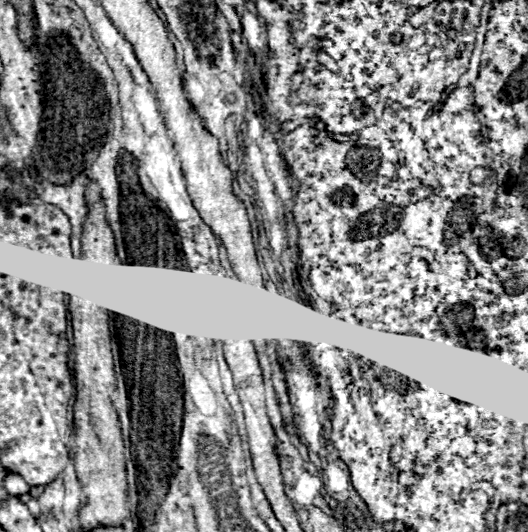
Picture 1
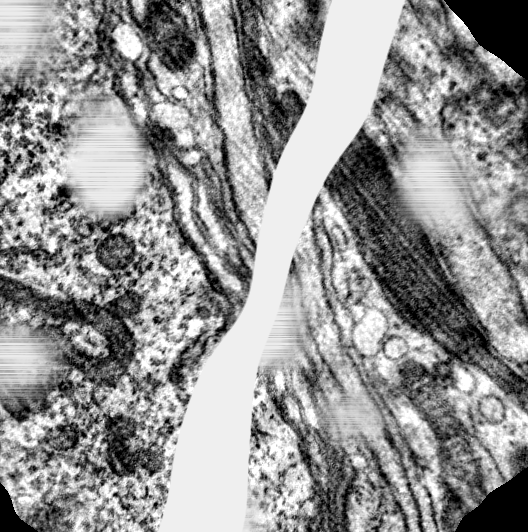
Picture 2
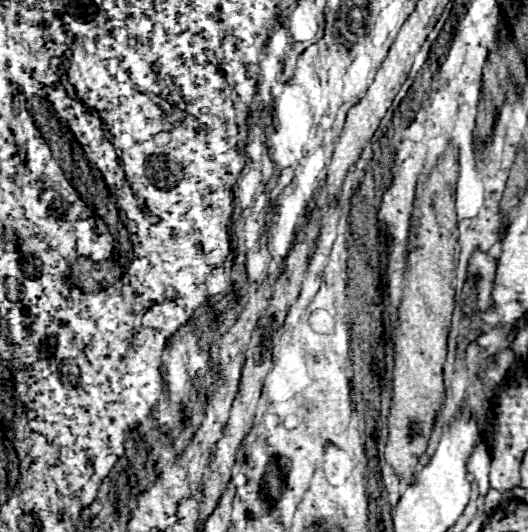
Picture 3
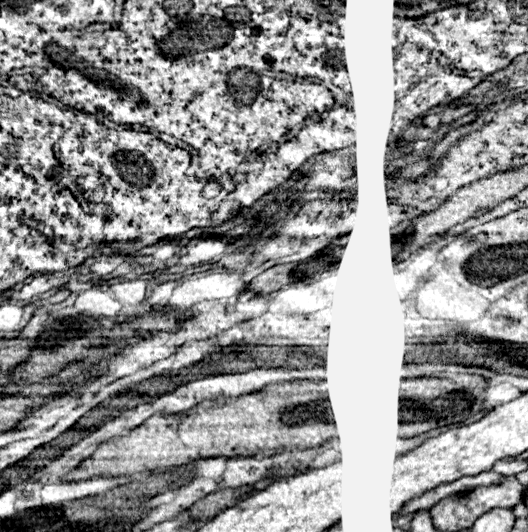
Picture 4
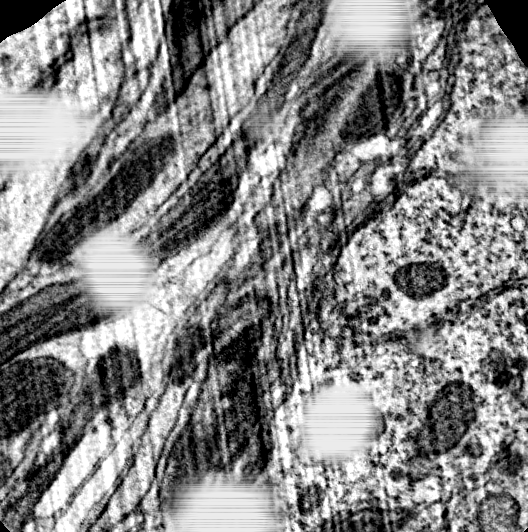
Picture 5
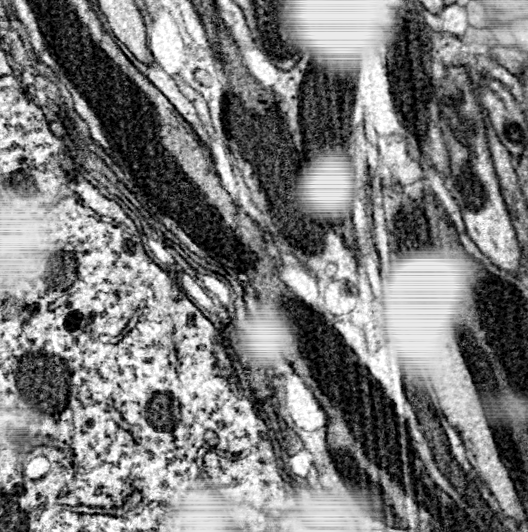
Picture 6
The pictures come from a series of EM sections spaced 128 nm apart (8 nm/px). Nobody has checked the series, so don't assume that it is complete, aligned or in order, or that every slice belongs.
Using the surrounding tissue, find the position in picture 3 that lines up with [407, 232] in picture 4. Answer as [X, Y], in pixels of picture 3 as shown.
[238, 391]

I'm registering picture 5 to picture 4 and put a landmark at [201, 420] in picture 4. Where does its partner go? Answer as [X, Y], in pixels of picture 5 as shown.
[203, 120]

